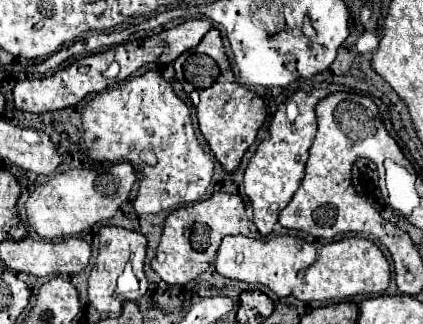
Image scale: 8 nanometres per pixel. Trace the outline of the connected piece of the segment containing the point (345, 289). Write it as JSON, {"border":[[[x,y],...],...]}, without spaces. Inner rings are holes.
{"border":[[[347,237],[341,241],[331,241],[321,249],[317,261],[305,271],[307,281],[293,289],[293,295],[301,301],[333,301],[351,295],[379,295],[389,287],[391,269],[381,253],[381,249],[369,239]]]}

